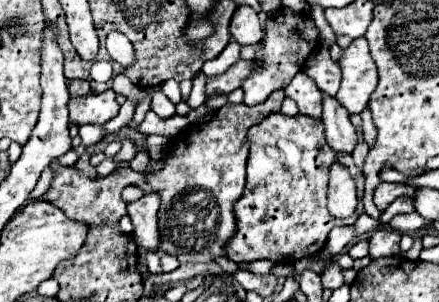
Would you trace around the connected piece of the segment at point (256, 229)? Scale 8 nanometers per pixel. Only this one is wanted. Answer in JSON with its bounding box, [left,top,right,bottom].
[227,114,365,264]

